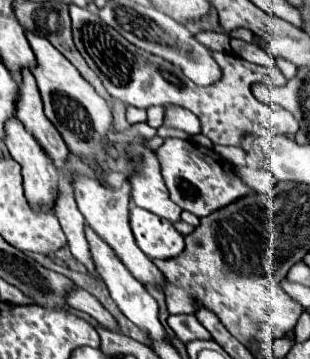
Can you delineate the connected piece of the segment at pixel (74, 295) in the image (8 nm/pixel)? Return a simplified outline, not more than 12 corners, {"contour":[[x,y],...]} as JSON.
{"contour":[[83,288],[67,290],[65,304],[93,316],[107,330],[115,318]]}

